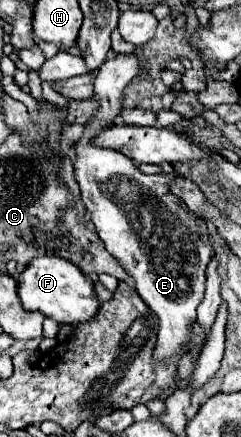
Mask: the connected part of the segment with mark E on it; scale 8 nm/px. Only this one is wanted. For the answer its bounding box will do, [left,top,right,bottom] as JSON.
[74,53,214,359]

